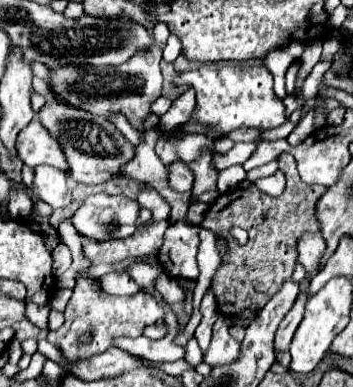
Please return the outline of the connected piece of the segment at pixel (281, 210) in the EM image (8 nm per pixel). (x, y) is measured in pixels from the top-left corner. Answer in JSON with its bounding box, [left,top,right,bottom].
[201,153,327,317]

